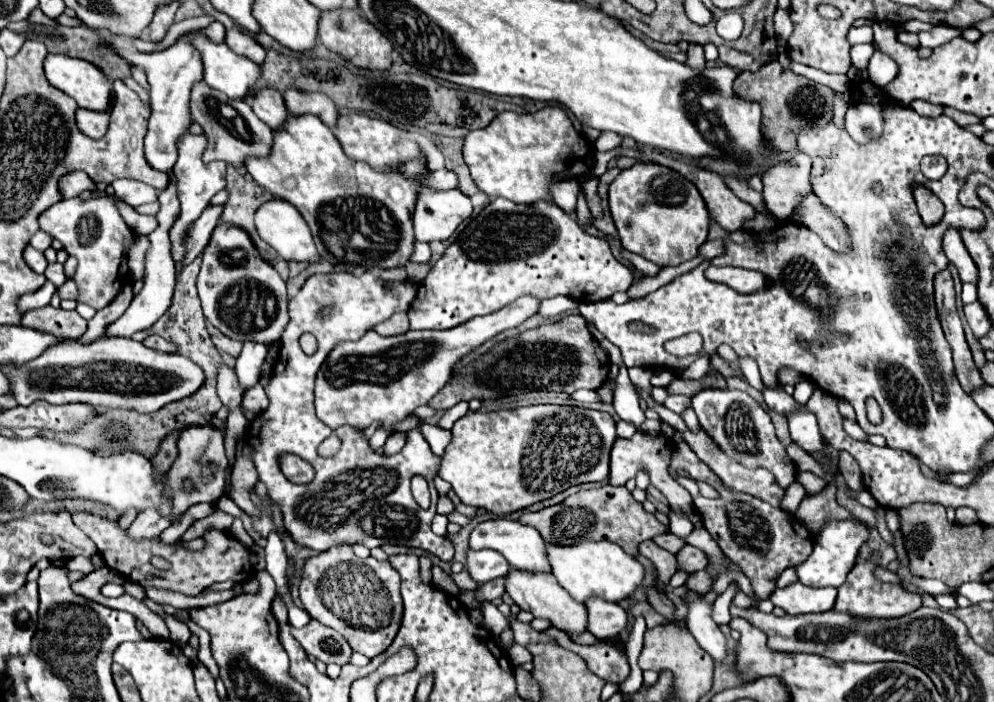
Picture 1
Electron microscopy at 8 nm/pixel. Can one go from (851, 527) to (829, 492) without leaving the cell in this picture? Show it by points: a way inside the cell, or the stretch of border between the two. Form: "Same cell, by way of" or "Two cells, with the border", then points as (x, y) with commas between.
Two cells, with the border (813, 535), (820, 531), (820, 528), (824, 525), (824, 520), (827, 520), (829, 517), (846, 519), (848, 514), (850, 514)

